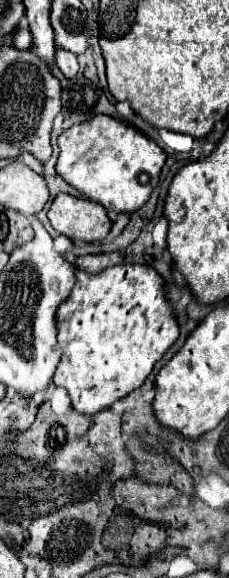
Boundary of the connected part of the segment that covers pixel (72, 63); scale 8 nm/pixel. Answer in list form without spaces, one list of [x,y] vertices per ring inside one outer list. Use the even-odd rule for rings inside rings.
[[[57,48],[55,62],[57,62],[57,66],[59,66],[59,70],[61,70],[61,74],[65,78],[73,78],[77,74],[77,70],[79,70],[77,56],[71,54],[71,52],[67,52],[67,50],[63,50],[63,48]]]

